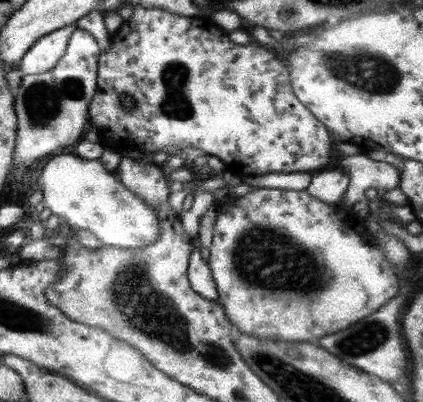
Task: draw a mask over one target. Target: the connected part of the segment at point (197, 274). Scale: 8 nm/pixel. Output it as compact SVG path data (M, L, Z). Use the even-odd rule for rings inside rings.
M195 247L189 257L187 276L191 288L204 299L219 302L217 287L209 263L202 258L200 247Z

